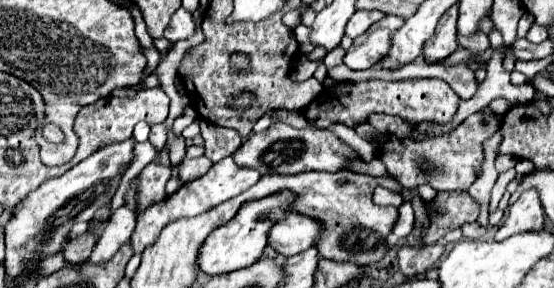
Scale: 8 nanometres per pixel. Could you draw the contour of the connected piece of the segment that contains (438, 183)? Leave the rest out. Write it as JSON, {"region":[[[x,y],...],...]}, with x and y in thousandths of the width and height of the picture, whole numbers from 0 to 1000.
{"region":[[[834,427],[809,469],[765,490],[718,483],[704,469],[700,497],[682,517],[682,545],[697,573],[700,608],[729,649],[755,649],[773,635],[787,663],[841,663],[863,622],[859,594],[870,580],[874,559],[874,538],[866,524],[866,448],[874,448],[874,434]]]}

